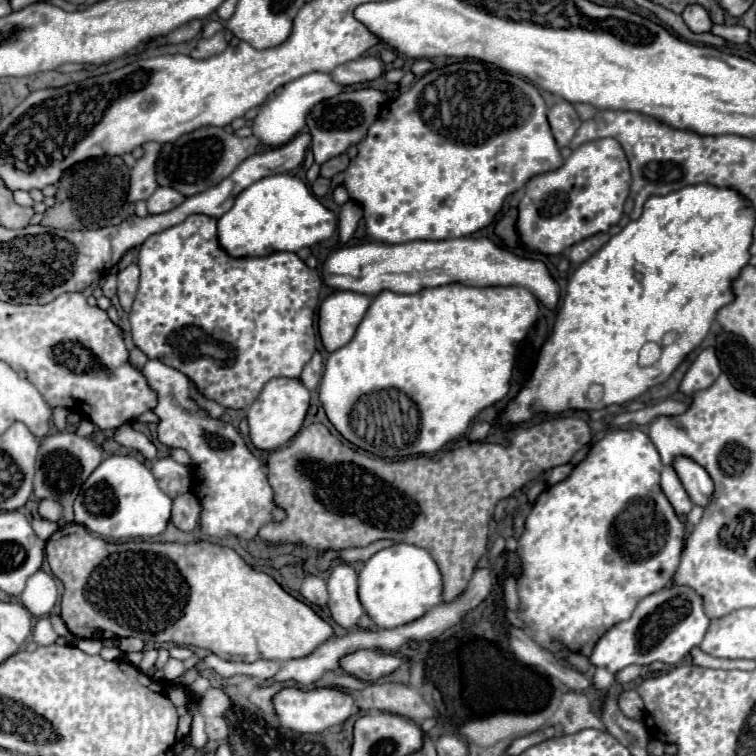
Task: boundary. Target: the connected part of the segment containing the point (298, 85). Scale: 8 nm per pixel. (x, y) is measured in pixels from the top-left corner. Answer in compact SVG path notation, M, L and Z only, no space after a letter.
M312 72L312 74L300 76L300 78L284 84L280 88L280 94L276 94L272 100L268 100L264 106L260 106L260 110L252 122L252 134L266 146L274 146L274 148L284 146L306 126L306 118L318 102L328 100L340 92L342 92L342 86L336 84L328 74Z

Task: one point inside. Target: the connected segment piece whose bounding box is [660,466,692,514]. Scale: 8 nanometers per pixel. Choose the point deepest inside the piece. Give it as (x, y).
(671, 486)

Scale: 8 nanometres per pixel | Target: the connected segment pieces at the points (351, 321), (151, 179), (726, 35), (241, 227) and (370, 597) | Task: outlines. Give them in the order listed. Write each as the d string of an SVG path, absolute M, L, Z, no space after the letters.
M332 292L318 310L318 330L328 352L352 340L372 298L356 292Z
M146 142L142 144L142 158L136 160L132 172L130 172L130 190L128 190L128 202L138 202L138 200L148 200L152 192L158 188L156 184L156 158L160 152L158 142Z
M736 24L736 26L714 26L712 34L722 36L724 40L730 40L730 42L736 42L736 44L746 44L750 30L740 26L740 24Z
M274 174L248 186L234 206L218 220L218 242L230 256L266 256L274 252L298 252L304 246L328 240L336 230L336 214L328 210L308 188L308 184L290 174Z
M394 544L376 552L358 574L360 602L378 628L396 628L418 620L432 606L442 602L442 576L434 558L418 546Z

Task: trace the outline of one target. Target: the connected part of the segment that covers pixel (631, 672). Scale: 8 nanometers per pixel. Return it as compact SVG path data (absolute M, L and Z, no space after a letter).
M628 666L628 668L624 668L624 670L620 670L620 672L616 674L616 680L618 680L620 684L628 684L628 682L636 680L636 678L640 676L640 672L642 672L640 666Z

